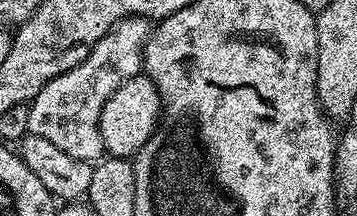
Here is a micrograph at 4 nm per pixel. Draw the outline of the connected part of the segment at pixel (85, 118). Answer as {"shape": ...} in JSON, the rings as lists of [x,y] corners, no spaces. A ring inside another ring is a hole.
{"shape":[[[141,17],[122,18],[112,26],[111,31],[89,52],[81,64],[61,72],[37,92],[37,96],[27,106],[29,124],[27,134],[45,136],[61,152],[69,152],[77,160],[92,164],[104,157],[101,140],[101,108],[105,100],[125,84],[125,80],[135,78],[143,70],[143,49],[149,37],[148,19]]]}

